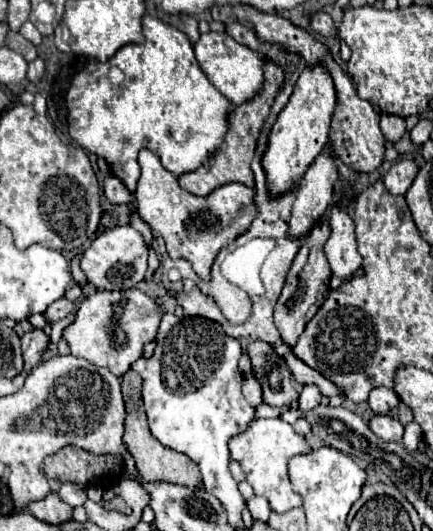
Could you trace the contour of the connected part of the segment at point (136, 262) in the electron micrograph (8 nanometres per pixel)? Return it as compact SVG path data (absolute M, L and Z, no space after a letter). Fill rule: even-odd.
M115 226L99 234L93 244L85 250L81 268L91 284L99 290L127 290L135 288L147 272L147 244L143 236L131 226Z

